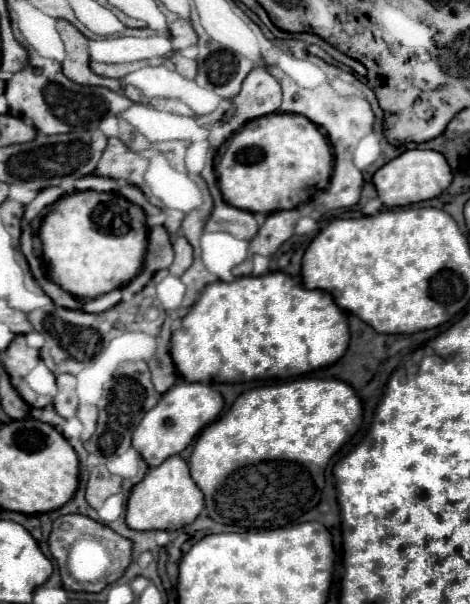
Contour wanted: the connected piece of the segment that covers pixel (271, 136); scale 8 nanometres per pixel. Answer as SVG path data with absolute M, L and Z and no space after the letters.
M271 113L267 117L257 117L245 123L225 145L225 153L217 165L217 175L221 169L221 193L223 199L239 209L251 213L273 213L281 209L295 209L297 205L309 201L317 191L325 189L333 171L333 153L329 139L303 115L293 113Z

